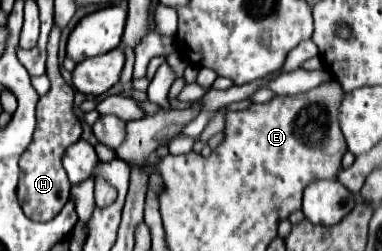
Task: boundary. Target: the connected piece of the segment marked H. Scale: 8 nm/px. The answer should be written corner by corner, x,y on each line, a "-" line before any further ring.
53,24
53,30
49,34
49,44
47,44
47,70
49,70
49,80
51,80
51,90
39,98
37,104
37,128
33,134
33,142
27,146
27,150
21,154
19,160
19,204
25,212
27,218
35,222
47,222
53,220
61,208
67,202
67,176
61,166
61,158
65,150
75,144
81,138
81,120
73,112
73,88
61,78
59,62
57,62
57,48
59,48
59,36
61,28

